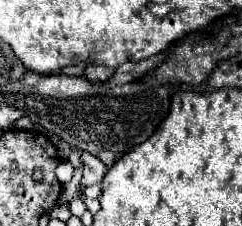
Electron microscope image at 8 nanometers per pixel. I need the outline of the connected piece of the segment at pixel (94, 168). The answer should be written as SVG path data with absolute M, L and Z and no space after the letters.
M83 152L81 160L83 160L83 180L85 180L87 184L97 184L97 182L101 182L103 174L107 172L107 166L105 166L97 156L87 154L87 152Z

